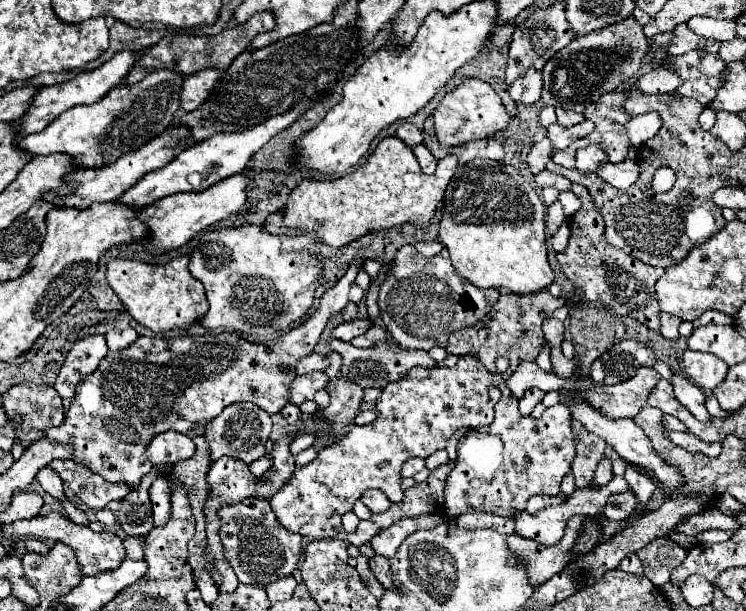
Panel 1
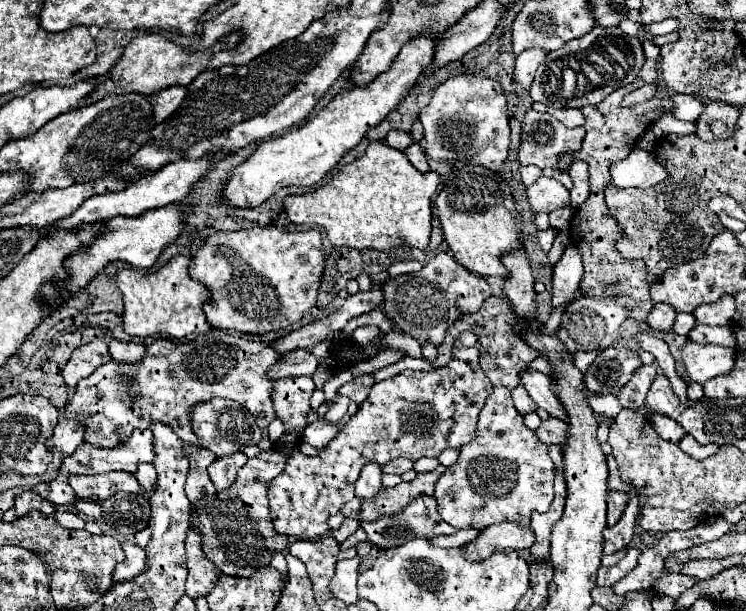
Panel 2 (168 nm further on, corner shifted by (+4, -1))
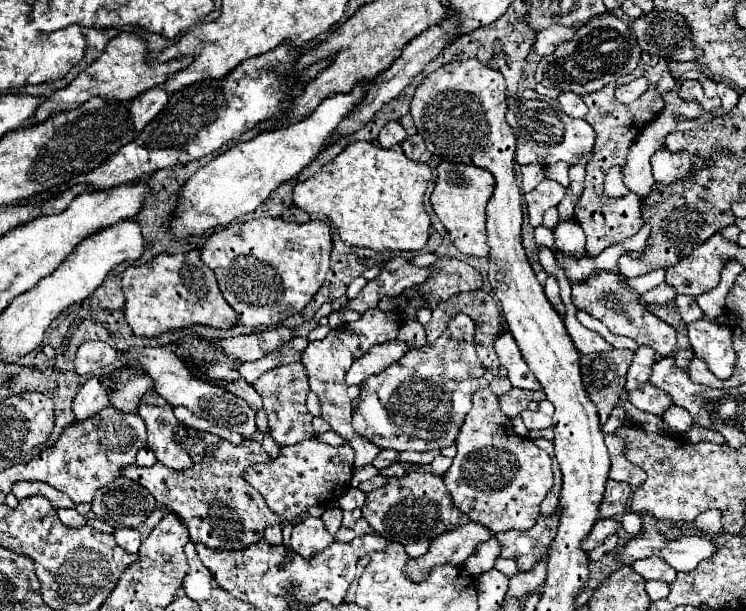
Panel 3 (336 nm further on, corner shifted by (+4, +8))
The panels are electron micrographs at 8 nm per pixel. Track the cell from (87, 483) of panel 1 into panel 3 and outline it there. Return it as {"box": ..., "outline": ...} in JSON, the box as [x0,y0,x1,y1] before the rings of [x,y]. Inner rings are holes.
{"box":[121,424,281,550],"outline":[[[185,424],[179,426],[179,436],[183,436],[183,444],[187,444],[187,452],[191,452],[191,458],[195,460],[193,468],[187,472],[171,472],[171,468],[157,462],[151,468],[121,468],[121,476],[145,486],[157,502],[169,506],[185,522],[193,542],[201,542],[211,550],[245,550],[263,538],[267,526],[281,524],[279,516],[267,508],[263,496],[243,478],[247,466],[271,462],[271,456],[263,450],[261,442],[247,440],[241,446],[233,446],[231,442],[221,440],[219,446],[207,446],[197,438],[195,430]],[[207,448],[211,448],[215,456],[205,458],[203,452],[207,452]]]}

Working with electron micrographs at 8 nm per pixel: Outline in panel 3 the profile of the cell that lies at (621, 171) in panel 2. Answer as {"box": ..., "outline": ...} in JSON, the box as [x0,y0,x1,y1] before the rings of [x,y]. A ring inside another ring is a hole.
{"box":[651,148,703,184],"outline":[[[663,148],[651,156],[653,178],[655,182],[661,184],[671,184],[675,180],[681,180],[691,172],[693,166],[703,166],[703,162],[687,152],[669,152],[667,148]]]}

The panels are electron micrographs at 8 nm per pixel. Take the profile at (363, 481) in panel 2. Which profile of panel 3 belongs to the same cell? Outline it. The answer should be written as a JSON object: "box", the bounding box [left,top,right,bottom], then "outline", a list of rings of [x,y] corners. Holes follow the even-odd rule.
{"box":[301,308,401,468],"outline":[[[369,308],[361,316],[361,320],[351,322],[345,328],[331,330],[323,340],[309,342],[309,346],[305,348],[305,352],[301,356],[301,362],[303,362],[303,366],[307,370],[307,376],[309,376],[309,386],[319,396],[323,420],[329,422],[331,430],[337,432],[339,436],[343,436],[355,448],[355,468],[363,468],[363,466],[371,464],[381,450],[375,444],[371,444],[369,440],[363,440],[363,438],[355,436],[355,432],[351,428],[353,404],[351,404],[351,400],[347,396],[345,374],[351,368],[351,364],[357,358],[361,358],[369,348],[373,348],[377,344],[385,344],[385,342],[397,338],[397,330],[401,326],[399,322],[401,322],[399,314],[395,314],[395,312],[381,312],[379,308]]]}

